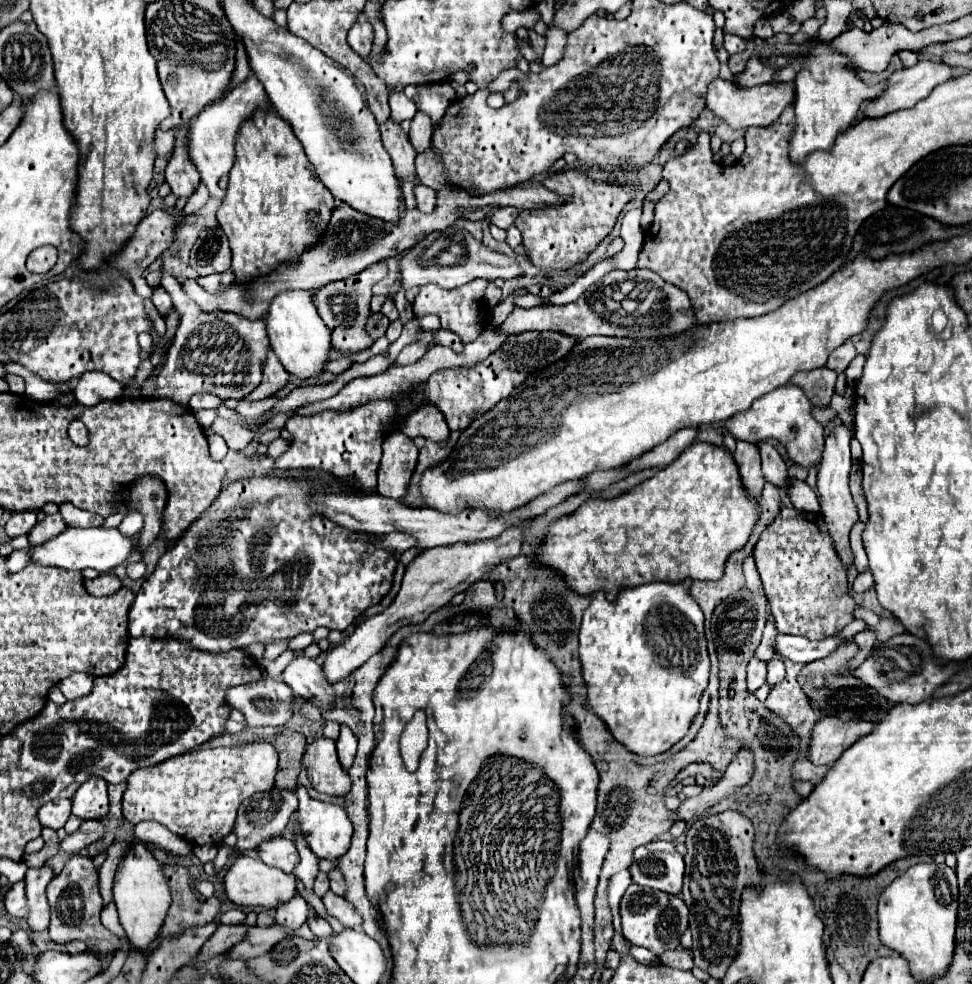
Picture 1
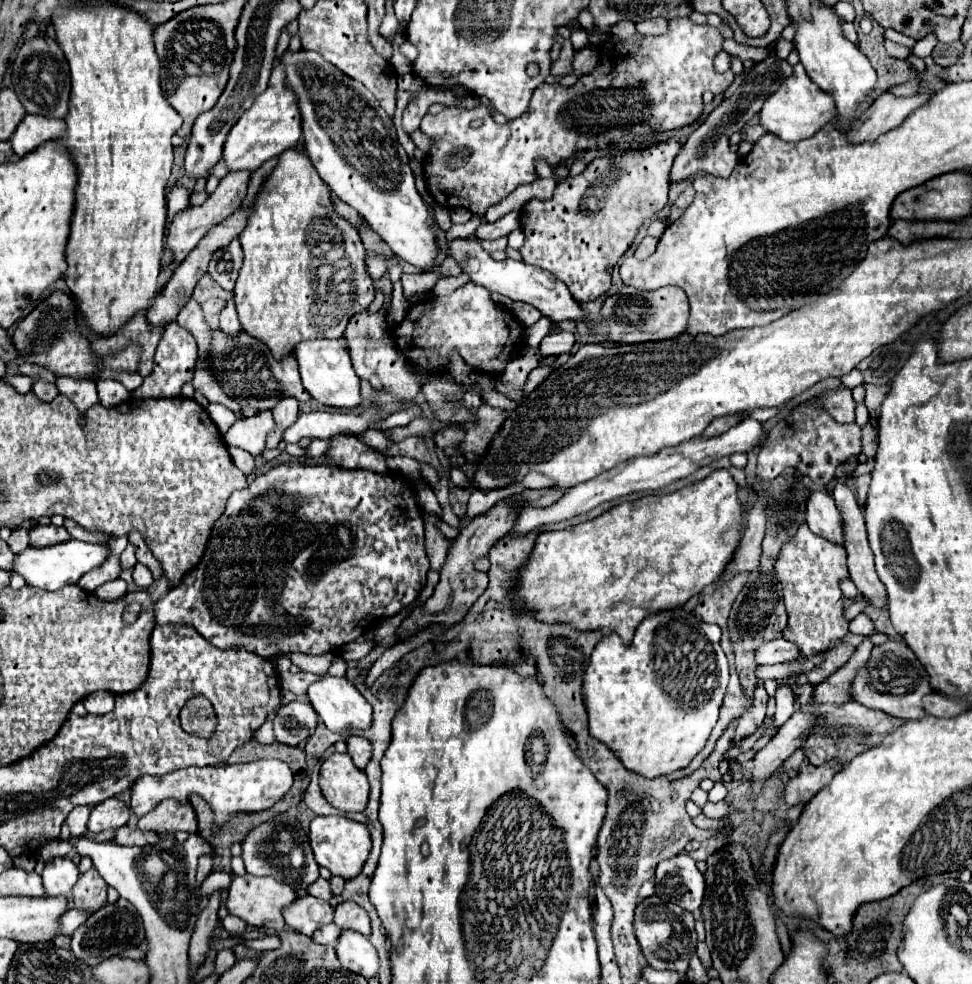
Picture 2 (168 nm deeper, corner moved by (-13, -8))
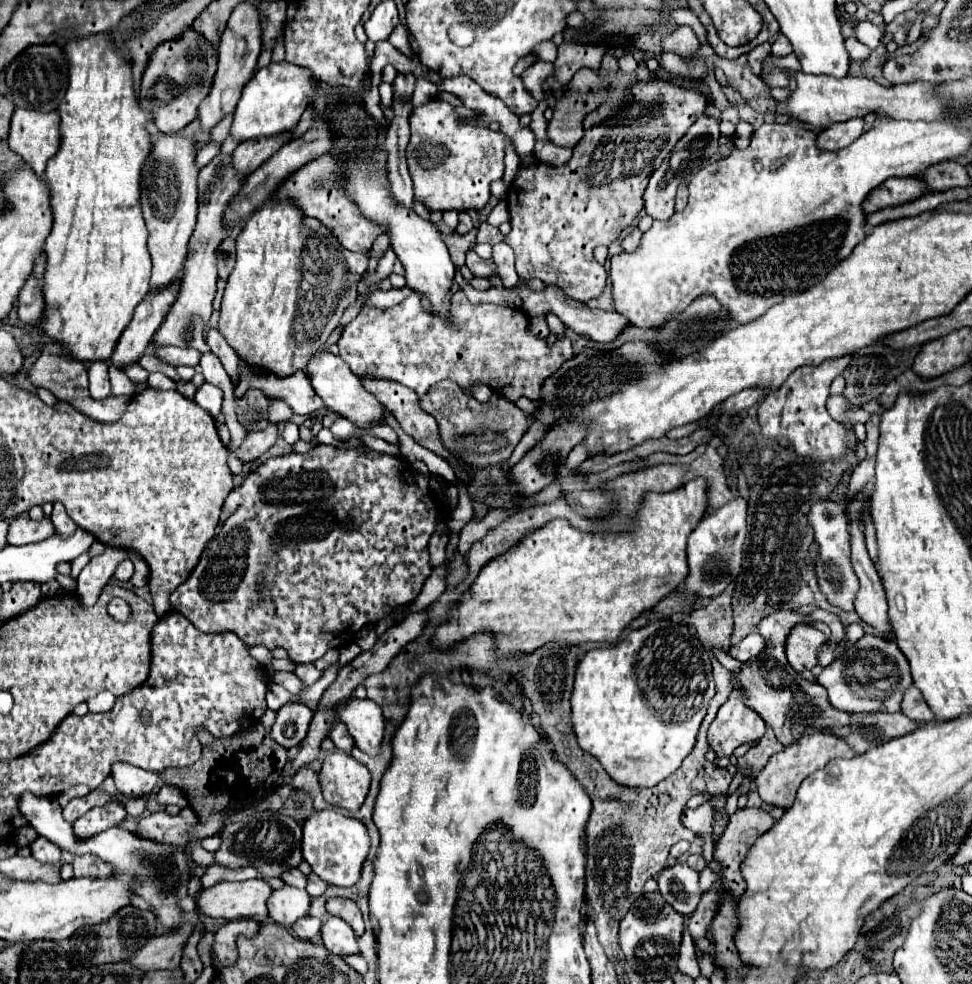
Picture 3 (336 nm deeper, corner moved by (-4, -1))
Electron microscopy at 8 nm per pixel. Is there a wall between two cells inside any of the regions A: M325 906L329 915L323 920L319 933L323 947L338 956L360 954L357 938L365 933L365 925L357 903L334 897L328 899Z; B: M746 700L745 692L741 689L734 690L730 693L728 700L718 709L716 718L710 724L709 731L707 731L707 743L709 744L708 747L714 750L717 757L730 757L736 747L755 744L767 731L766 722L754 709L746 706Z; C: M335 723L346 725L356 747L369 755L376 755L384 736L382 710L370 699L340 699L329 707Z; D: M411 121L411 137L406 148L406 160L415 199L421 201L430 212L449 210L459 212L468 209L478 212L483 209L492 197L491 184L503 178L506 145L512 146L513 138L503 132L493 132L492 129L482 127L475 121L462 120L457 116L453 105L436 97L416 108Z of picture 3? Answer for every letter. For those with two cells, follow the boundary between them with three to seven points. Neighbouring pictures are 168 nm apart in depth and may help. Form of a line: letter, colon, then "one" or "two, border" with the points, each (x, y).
A: two, border (328, 915), (339, 916), (357, 937)
B: one
C: one
D: one

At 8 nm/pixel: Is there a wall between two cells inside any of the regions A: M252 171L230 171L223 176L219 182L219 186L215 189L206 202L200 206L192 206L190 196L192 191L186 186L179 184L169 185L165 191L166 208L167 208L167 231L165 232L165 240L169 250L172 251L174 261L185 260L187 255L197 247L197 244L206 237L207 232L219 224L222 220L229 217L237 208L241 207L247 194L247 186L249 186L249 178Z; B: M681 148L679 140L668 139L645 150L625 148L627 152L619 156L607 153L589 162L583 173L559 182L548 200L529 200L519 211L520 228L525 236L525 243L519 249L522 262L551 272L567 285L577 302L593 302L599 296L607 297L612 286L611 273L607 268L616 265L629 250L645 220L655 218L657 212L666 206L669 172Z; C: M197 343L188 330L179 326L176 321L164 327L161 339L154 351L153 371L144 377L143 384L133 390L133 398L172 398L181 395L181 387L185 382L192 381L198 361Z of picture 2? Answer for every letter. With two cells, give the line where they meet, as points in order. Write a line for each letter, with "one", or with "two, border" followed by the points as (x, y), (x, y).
A: two, border (192, 206), (179, 211), (167, 226)
B: one
C: one

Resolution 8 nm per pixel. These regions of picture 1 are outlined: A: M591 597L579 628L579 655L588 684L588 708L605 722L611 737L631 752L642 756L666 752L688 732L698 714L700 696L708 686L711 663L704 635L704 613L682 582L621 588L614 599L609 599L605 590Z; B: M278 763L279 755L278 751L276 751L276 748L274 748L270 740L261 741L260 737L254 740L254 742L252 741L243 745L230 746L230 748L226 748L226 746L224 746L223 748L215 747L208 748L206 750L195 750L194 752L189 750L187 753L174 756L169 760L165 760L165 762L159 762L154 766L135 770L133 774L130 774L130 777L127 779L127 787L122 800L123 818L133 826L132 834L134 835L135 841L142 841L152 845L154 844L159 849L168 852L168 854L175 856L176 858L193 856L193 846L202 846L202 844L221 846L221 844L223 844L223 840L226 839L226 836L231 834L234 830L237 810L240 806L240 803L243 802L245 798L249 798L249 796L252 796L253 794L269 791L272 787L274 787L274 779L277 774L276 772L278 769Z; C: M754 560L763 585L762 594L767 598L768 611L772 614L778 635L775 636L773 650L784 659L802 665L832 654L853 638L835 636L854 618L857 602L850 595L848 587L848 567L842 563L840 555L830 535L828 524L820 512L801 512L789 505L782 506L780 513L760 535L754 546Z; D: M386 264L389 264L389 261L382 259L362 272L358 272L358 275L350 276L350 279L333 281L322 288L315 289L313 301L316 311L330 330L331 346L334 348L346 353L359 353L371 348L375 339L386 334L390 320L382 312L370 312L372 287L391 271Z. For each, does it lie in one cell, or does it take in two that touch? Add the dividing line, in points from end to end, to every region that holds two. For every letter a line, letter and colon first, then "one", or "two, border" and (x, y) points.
A: one
B: two, border (132, 825), (143, 820), (157, 821), (193, 845)
C: two, border (778, 633), (791, 632), (814, 640), (822, 639), (827, 635), (833, 635)
D: two, border (370, 312), (365, 321), (364, 329), (373, 340)

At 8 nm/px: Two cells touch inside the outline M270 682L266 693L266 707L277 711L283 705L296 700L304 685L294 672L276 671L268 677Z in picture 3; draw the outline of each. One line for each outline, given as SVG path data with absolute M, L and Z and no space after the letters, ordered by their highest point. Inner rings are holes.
M276 671L272 673L271 676L268 677L269 680L277 685L284 687L287 691L289 691L294 700L296 700L297 695L302 690L304 685L301 681L294 675L294 672L289 671Z
M271 681L269 682L265 699L267 703L266 707L273 711L277 711L280 707L283 707L283 705L294 701L289 691Z

